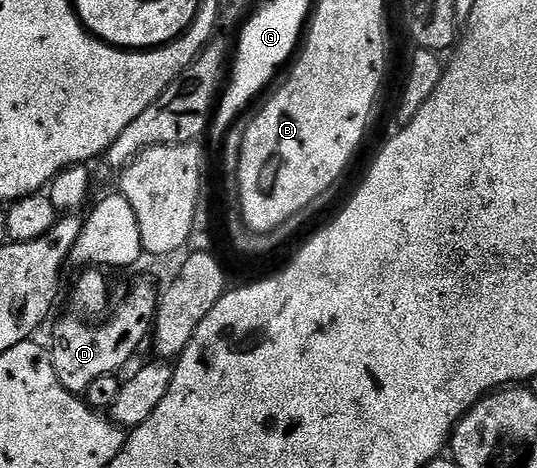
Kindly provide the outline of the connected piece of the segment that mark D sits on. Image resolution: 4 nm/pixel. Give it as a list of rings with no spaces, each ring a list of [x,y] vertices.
[[[137,281],[130,287],[129,294],[122,299],[121,306],[112,310],[113,321],[106,325],[86,323],[76,316],[63,318],[53,329],[53,345],[51,344],[55,375],[59,375],[59,383],[63,383],[67,391],[84,395],[87,387],[95,383],[95,379],[108,373],[120,374],[120,369],[136,355],[137,348],[144,341],[146,344],[155,325],[158,300],[159,289],[149,281]]]

